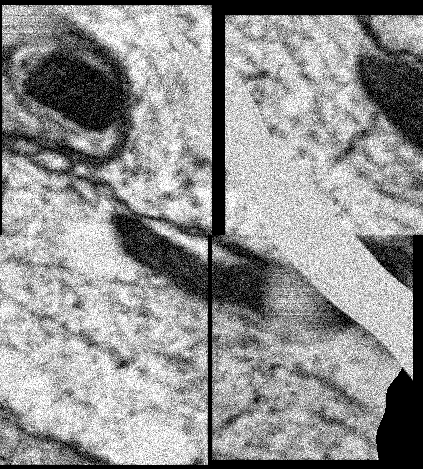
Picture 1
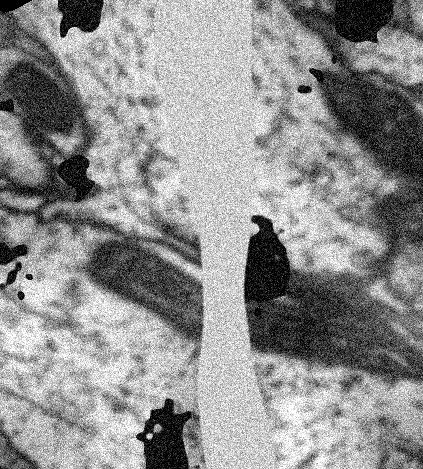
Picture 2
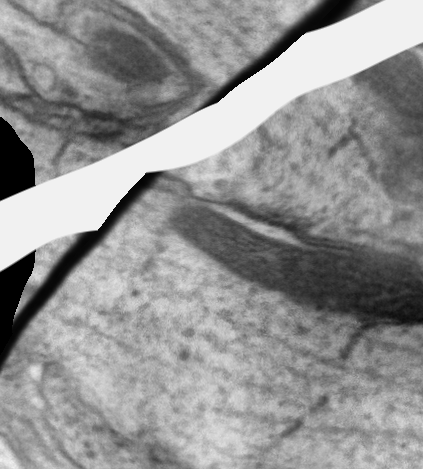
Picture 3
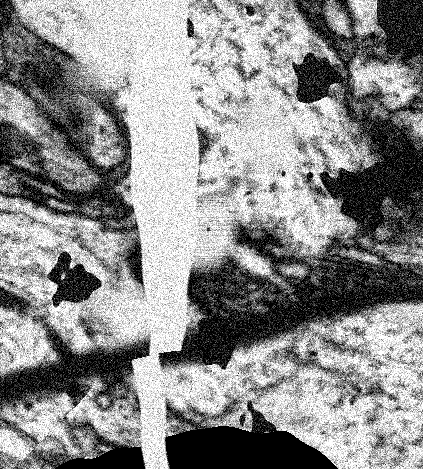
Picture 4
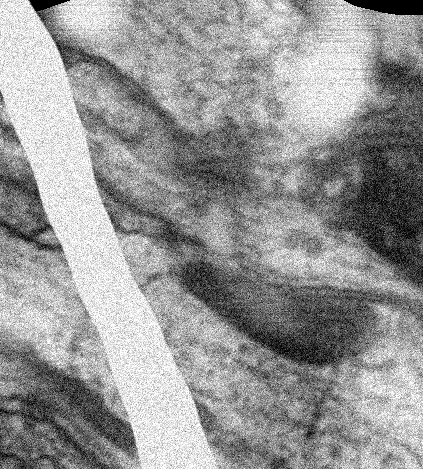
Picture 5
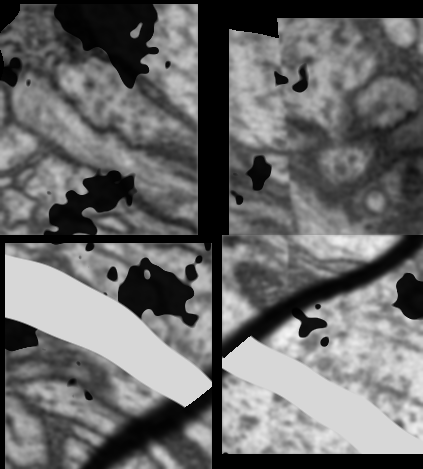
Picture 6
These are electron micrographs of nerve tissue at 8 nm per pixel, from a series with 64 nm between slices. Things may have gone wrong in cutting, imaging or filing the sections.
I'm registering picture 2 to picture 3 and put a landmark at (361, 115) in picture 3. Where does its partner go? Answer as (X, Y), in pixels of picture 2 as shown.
(341, 154)

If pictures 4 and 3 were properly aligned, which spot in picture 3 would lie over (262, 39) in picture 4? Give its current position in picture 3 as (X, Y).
(296, 6)

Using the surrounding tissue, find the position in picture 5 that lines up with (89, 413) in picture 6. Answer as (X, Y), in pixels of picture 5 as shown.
(28, 386)

